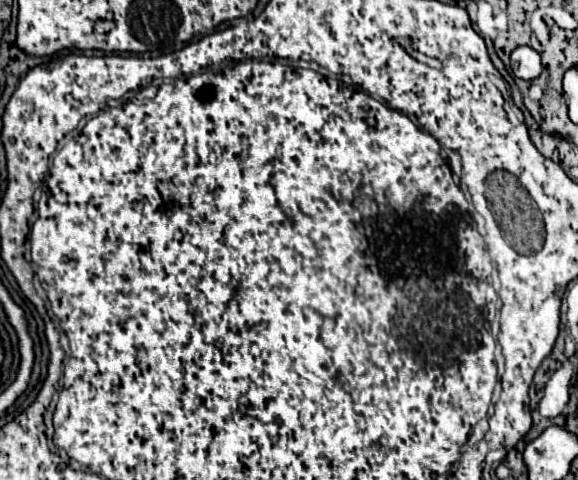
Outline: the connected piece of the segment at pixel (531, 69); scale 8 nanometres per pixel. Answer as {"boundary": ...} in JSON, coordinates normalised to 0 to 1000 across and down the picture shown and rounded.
{"boundary":[[[896,98],[886,106],[886,152],[900,165],[920,169],[938,152],[934,115],[920,98]]]}

